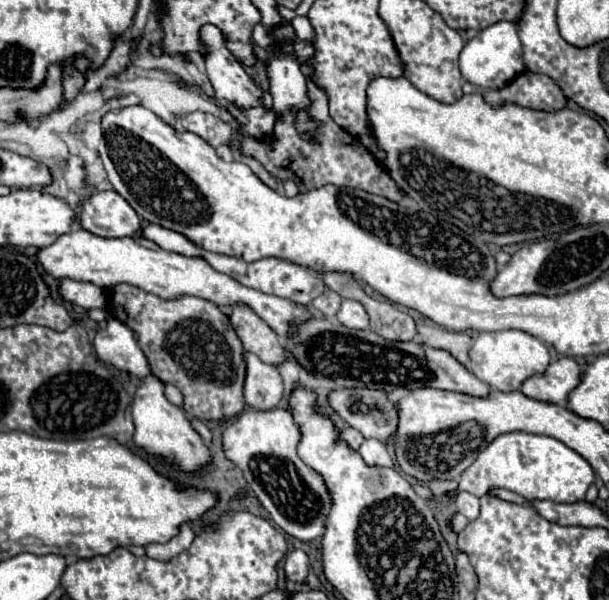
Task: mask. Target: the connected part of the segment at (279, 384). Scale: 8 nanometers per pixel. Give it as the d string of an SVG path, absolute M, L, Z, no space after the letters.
M245 354L247 378L245 378L245 402L255 410L271 410L283 398L283 380L275 366L261 362L253 354Z

